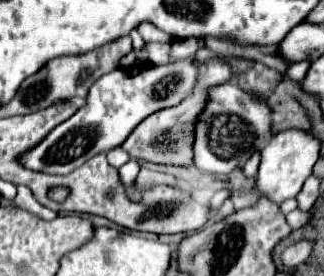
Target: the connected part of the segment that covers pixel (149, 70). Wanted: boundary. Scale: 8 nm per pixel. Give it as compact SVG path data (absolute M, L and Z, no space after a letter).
M184 58L162 66L142 64L134 68L116 68L92 84L86 104L72 118L56 126L40 144L26 150L18 162L32 172L56 176L70 174L96 154L104 154L116 146L122 146L130 132L150 114L162 108L178 106L192 92L196 78L198 68L194 58Z

